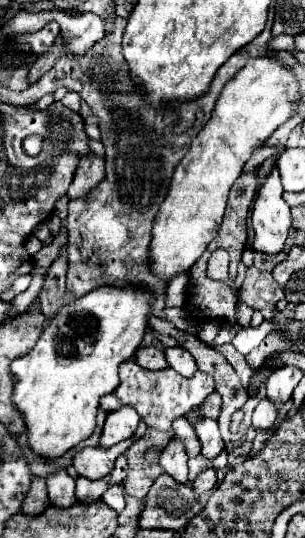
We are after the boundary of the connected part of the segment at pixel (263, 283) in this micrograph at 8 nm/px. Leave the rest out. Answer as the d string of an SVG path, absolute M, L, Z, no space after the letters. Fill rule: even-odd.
M255 266L247 268L245 282L239 292L241 302L249 302L251 308L259 308L267 322L275 324L277 302L285 298L285 288L273 280L271 272L259 272Z

